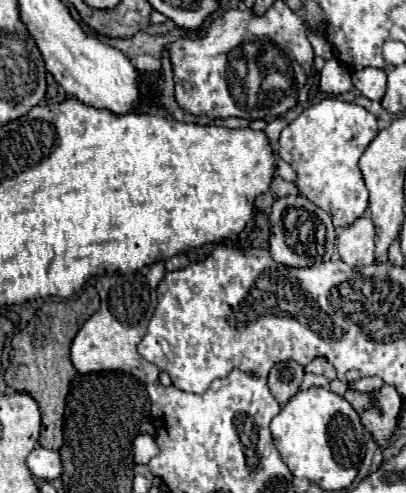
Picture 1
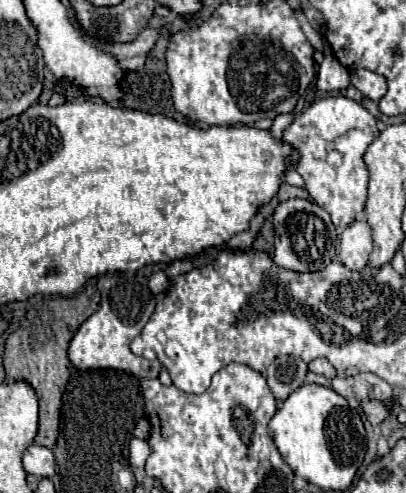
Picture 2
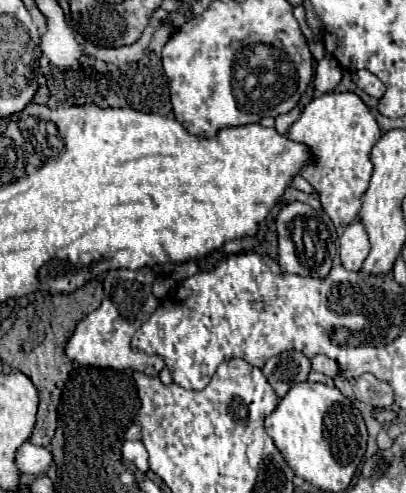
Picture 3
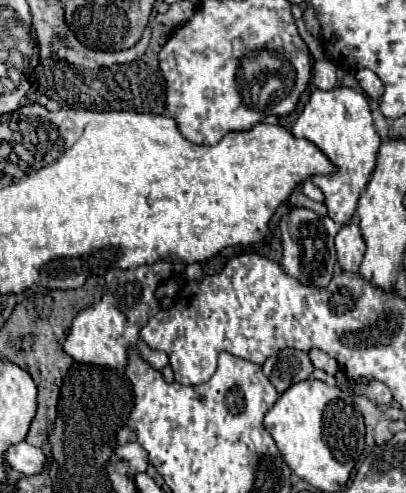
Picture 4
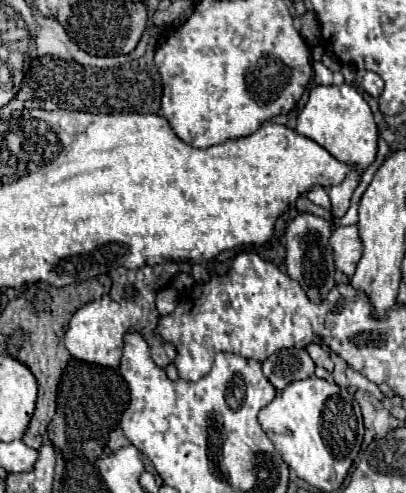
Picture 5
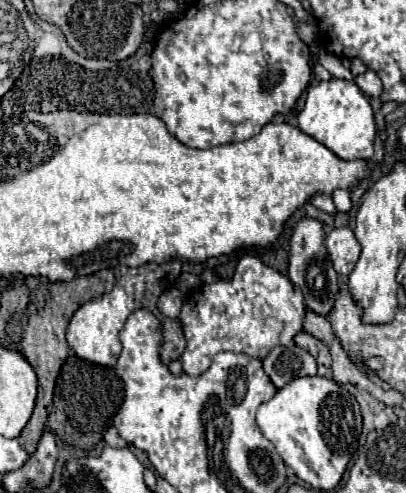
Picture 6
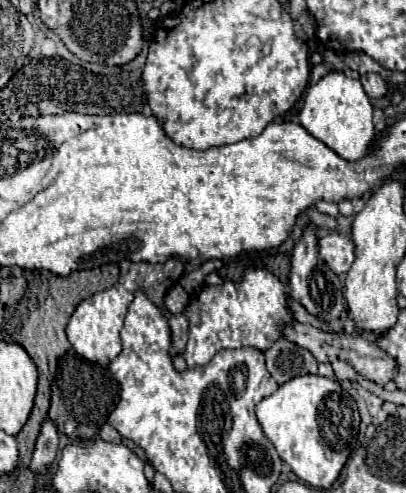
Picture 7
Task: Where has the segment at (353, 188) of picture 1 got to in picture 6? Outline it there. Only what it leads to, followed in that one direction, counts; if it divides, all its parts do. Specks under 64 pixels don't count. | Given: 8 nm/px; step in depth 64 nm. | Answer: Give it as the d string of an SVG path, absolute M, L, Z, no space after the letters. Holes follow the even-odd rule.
M330 78L308 88L306 104L298 114L298 126L302 132L324 144L342 160L370 160L374 154L376 122L368 98L360 92L354 80ZM336 190L334 196L332 196L338 212L350 212L352 208L352 202L350 202L350 192L348 190Z

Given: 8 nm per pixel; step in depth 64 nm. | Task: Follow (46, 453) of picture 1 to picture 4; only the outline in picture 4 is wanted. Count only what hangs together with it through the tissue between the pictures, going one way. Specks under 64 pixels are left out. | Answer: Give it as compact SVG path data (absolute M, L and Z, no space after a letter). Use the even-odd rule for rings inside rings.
M28 442L12 444L6 450L6 464L24 476L40 472L40 468L44 468L44 460L46 460L44 450L30 446Z

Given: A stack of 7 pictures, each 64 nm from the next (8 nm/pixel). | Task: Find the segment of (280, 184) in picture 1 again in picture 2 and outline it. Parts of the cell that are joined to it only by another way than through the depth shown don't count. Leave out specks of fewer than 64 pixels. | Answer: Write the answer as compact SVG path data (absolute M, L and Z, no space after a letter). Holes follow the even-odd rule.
M282 184L280 190L278 190L278 200L284 202L284 200L290 200L290 198L304 198L304 200L308 200L308 202L314 202L306 190L294 188L294 186L290 186L290 184Z

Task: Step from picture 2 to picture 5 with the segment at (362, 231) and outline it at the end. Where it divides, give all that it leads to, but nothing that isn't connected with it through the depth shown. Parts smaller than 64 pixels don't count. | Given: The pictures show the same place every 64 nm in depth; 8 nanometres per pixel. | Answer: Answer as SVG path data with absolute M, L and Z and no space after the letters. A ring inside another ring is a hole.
M340 226L332 232L330 236L330 246L334 250L334 262L340 272L346 276L352 276L356 270L356 264L362 256L362 244L358 238L358 228L356 226Z

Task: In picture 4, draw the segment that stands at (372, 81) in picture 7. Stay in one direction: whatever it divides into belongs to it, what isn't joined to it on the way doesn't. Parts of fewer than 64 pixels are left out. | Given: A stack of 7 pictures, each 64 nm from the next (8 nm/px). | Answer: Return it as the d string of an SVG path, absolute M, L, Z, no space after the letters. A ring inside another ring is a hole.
M364 68L364 70L358 70L356 78L358 78L362 90L364 90L370 98L378 100L378 98L382 96L382 92L384 92L384 84L382 84L382 80L380 80L372 70L366 70L366 68Z

